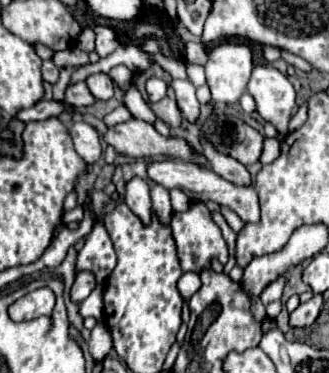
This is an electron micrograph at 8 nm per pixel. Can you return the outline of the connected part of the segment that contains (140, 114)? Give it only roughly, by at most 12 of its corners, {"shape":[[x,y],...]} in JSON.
{"shape":[[137,88],[125,94],[125,106],[133,118],[149,124],[155,122],[155,114],[141,98]]}

